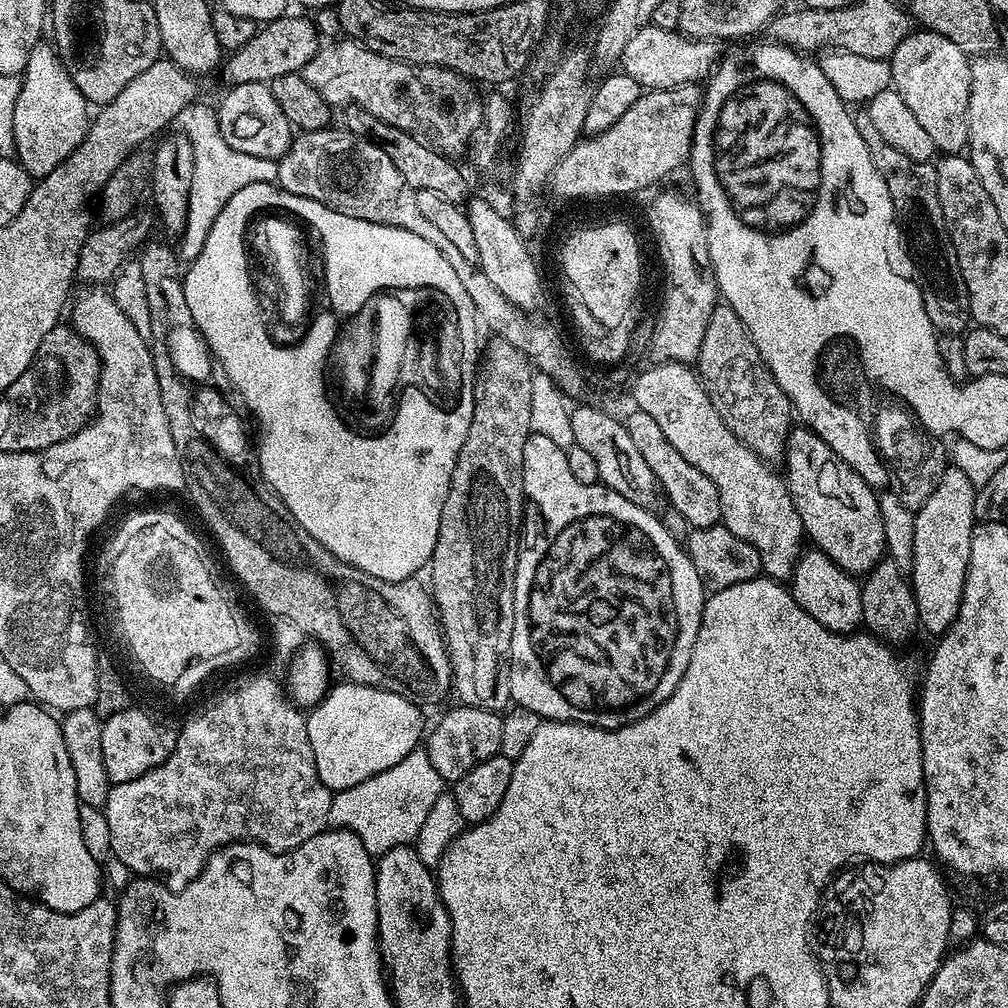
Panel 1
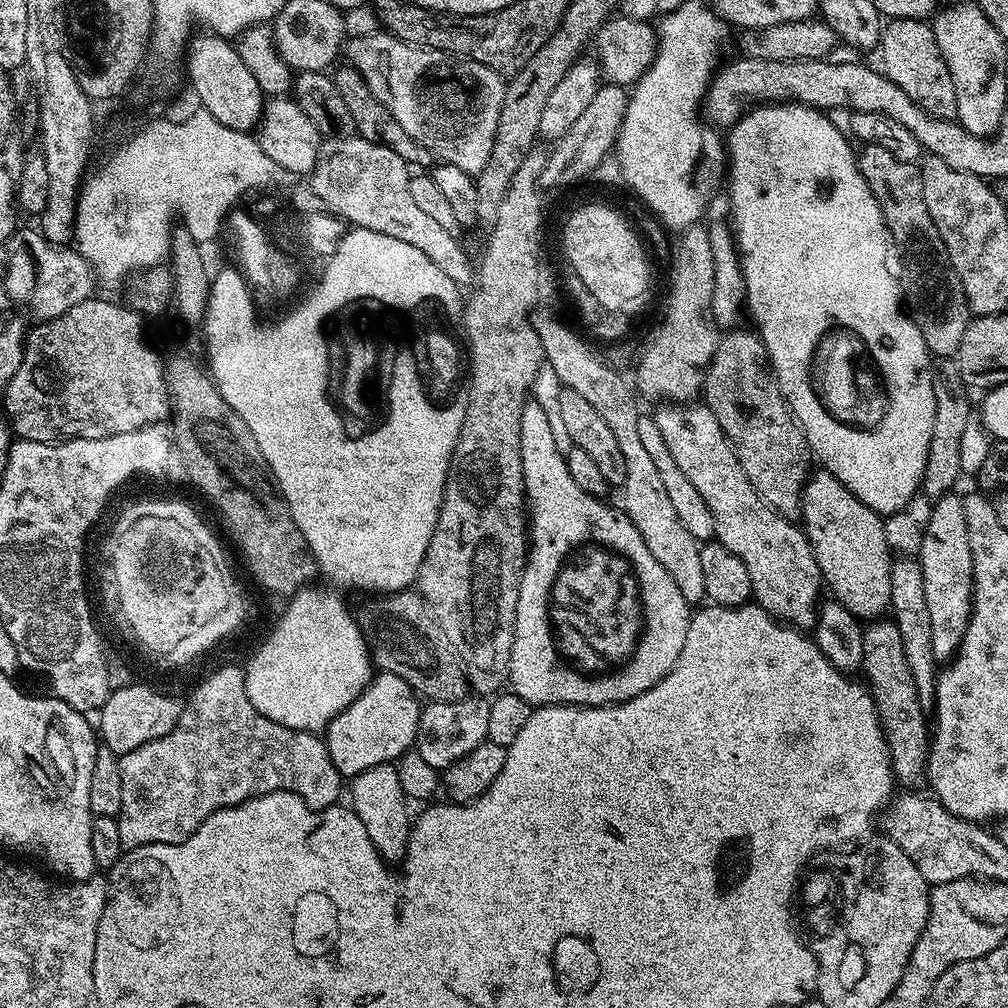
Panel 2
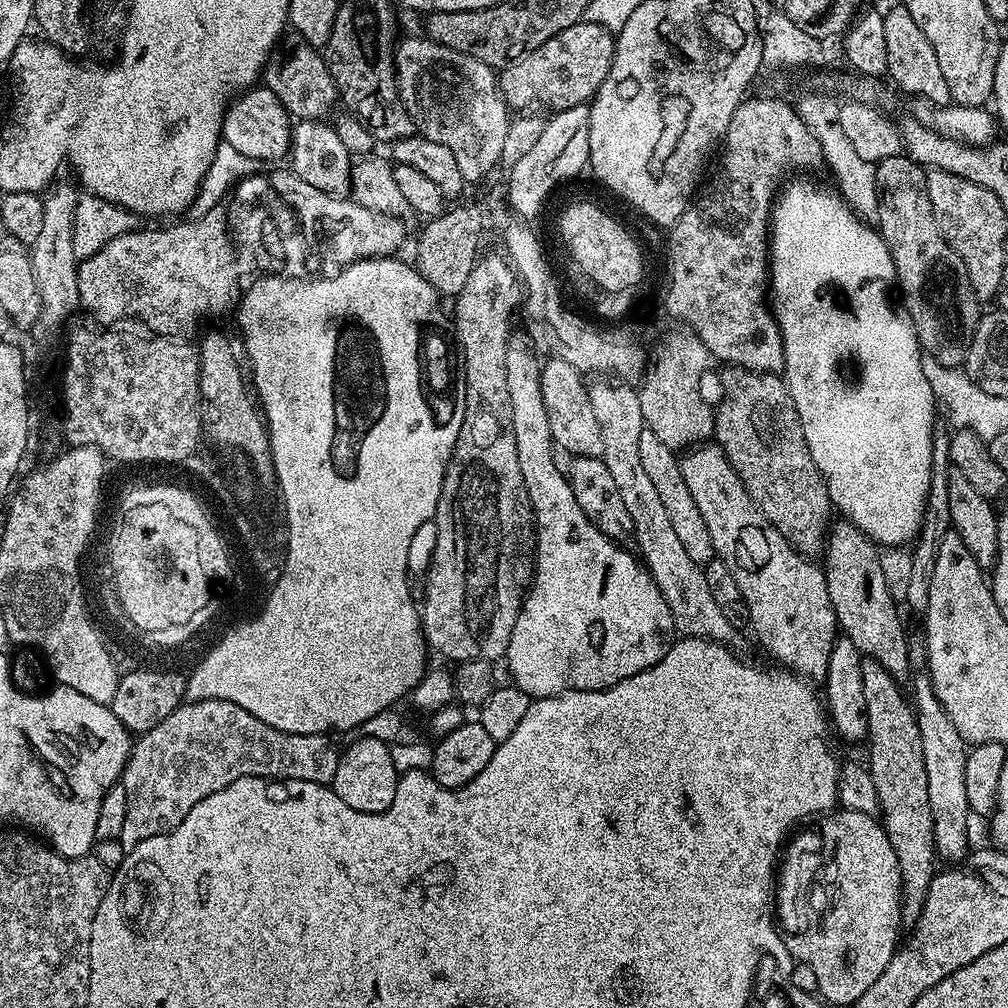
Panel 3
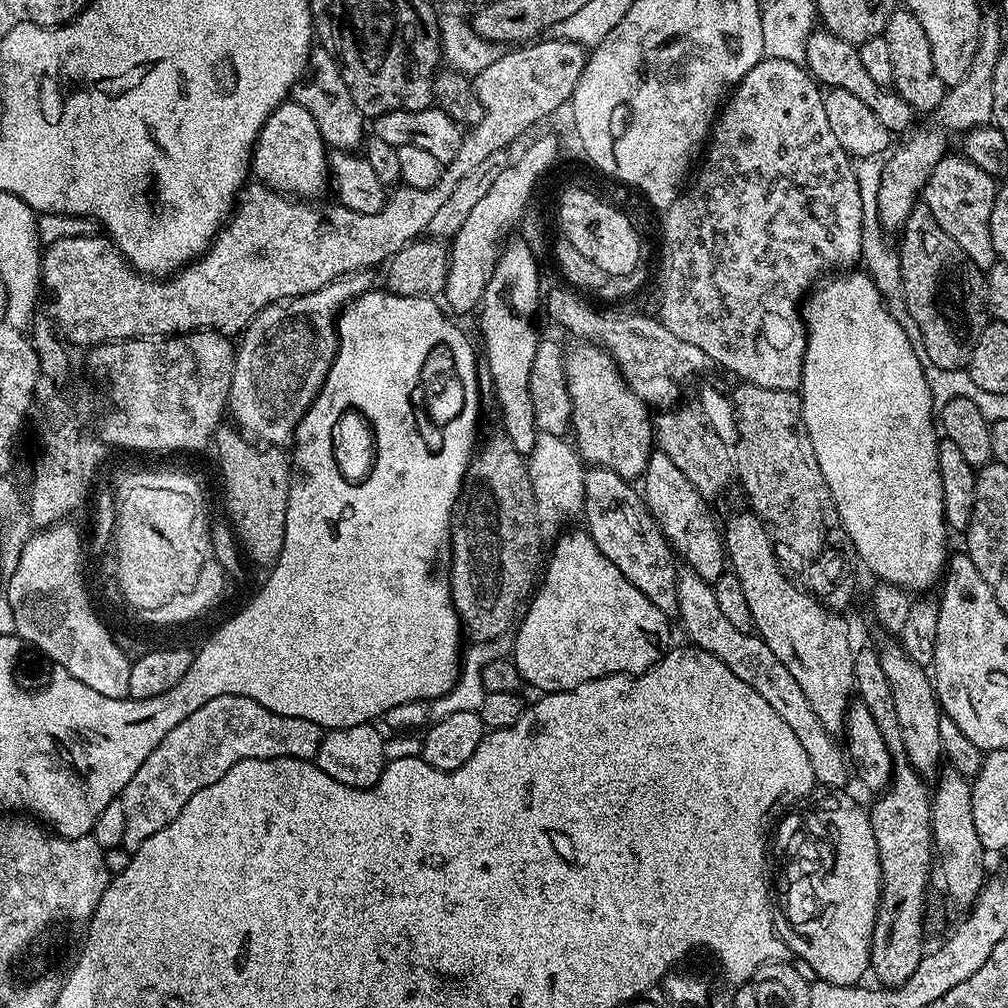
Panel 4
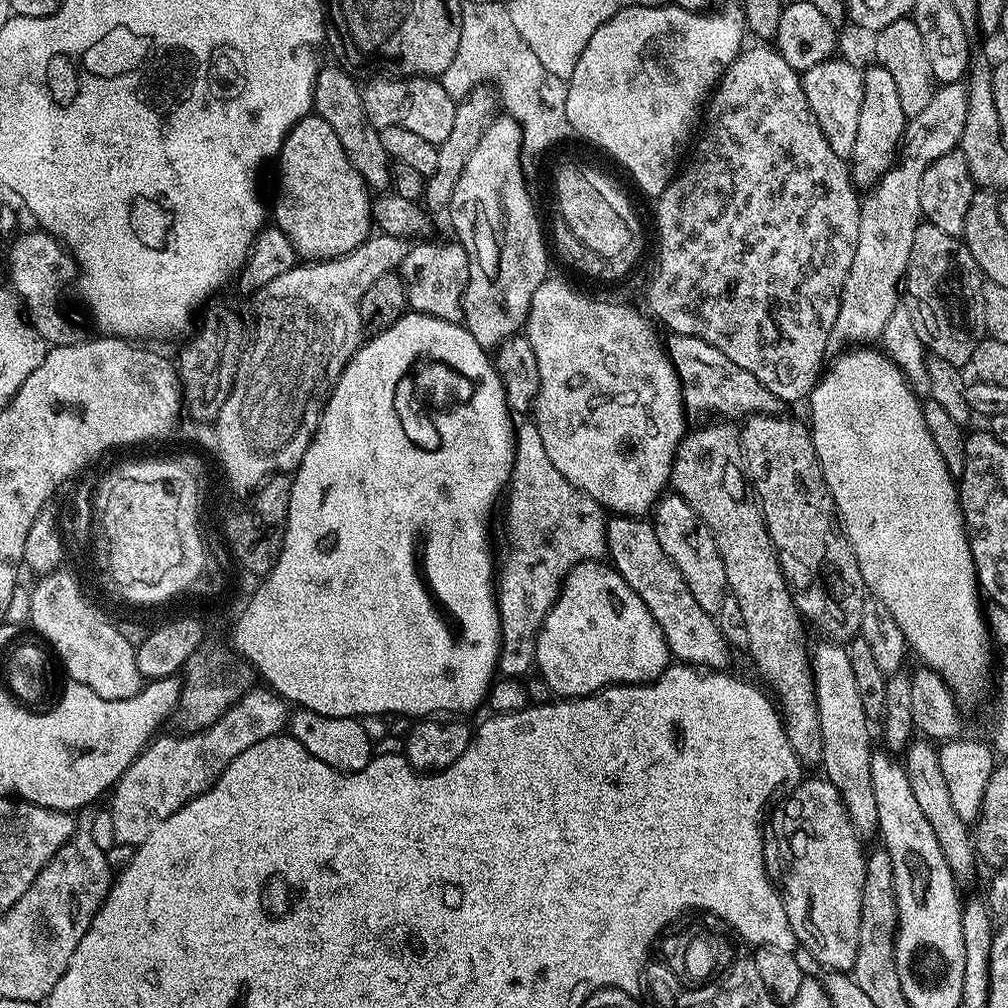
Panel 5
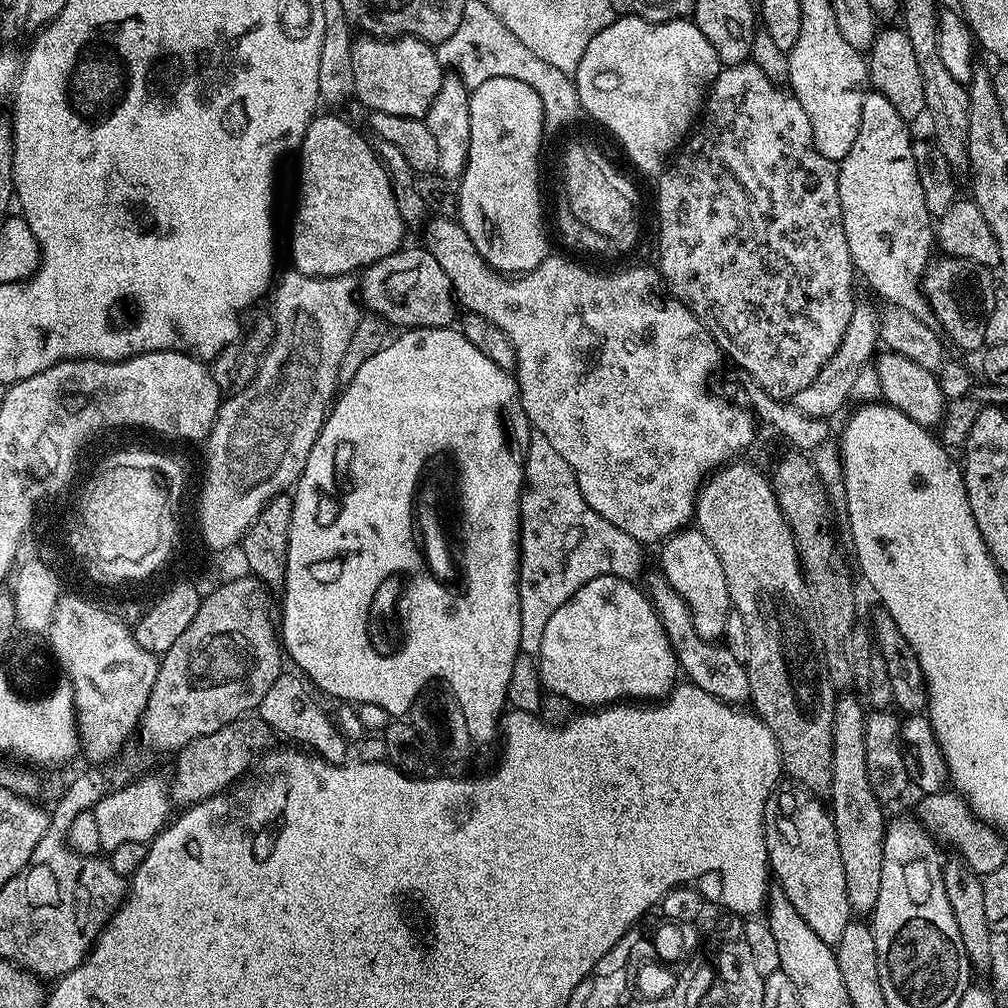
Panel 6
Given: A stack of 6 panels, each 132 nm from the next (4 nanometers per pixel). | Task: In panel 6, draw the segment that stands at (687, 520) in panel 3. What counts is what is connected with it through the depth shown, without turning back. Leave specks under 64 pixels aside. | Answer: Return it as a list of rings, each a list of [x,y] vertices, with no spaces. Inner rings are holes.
[[[695,526],[682,528],[663,541],[659,545],[658,551],[660,551],[659,571],[663,572],[664,578],[670,582],[670,586],[674,586],[674,590],[678,590],[678,594],[682,594],[682,602],[686,602],[686,606],[690,606],[690,618],[694,618],[694,630],[698,630],[698,634],[702,638],[719,641],[726,630],[726,618],[734,609],[730,602],[730,590],[726,586],[726,574],[722,571],[722,562],[718,558],[718,554],[714,554],[714,546],[710,546],[710,542],[706,542],[706,534],[702,534],[700,529]]]

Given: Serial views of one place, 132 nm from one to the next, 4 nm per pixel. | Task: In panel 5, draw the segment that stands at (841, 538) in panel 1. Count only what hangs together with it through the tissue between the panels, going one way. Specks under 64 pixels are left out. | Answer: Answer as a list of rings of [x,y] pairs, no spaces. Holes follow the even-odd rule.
[[[916,738],[911,741],[902,756],[904,773],[910,778],[910,790],[914,790],[922,814],[926,814],[934,836],[942,846],[942,856],[946,858],[946,866],[950,866],[950,874],[957,882],[968,880],[976,872],[978,853],[970,831],[969,821],[958,818],[950,798],[950,790],[946,787],[946,778],[942,775],[939,747],[927,738]]]

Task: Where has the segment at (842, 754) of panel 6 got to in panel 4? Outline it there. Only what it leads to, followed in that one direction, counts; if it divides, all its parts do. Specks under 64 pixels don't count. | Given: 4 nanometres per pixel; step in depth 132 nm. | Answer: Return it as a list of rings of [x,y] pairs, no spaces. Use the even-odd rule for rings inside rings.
[[[751,510],[743,511],[729,518],[728,525],[723,525],[722,535],[727,563],[734,569],[738,582],[742,582],[746,603],[750,605],[753,629],[798,681],[822,726],[833,734],[843,733],[848,705],[856,691],[856,652],[845,617],[821,604],[781,568],[764,521]]]

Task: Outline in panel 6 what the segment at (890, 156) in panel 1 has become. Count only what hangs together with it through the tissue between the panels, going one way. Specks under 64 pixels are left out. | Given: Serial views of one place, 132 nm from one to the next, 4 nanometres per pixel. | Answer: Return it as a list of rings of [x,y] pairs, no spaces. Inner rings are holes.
[[[940,254],[928,261],[922,287],[935,323],[947,343],[964,352],[979,353],[985,347],[986,322],[990,318],[990,310],[994,310],[998,295],[998,284],[993,273],[978,262]]]

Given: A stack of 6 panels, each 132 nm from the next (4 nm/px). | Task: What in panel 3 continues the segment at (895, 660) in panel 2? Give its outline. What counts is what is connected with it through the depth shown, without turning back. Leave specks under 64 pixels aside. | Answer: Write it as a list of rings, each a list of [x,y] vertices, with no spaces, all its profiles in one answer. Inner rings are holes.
[[[867,658],[862,662],[862,687],[866,694],[866,716],[868,718],[868,739],[866,749],[868,748],[868,760],[866,759],[866,767],[872,781],[874,782],[874,790],[878,794],[880,802],[879,811],[884,812],[882,815],[882,823],[884,825],[884,833],[890,838],[890,842],[894,846],[894,854],[898,854],[898,866],[902,874],[902,886],[900,887],[900,918],[905,925],[915,925],[916,920],[922,914],[922,906],[926,902],[926,894],[930,894],[930,882],[936,877],[938,871],[938,857],[936,854],[936,844],[934,842],[934,818],[930,814],[930,793],[926,787],[926,762],[922,758],[922,734],[918,734],[918,726],[916,725],[916,714],[913,705],[904,697],[901,681],[896,680],[886,670],[873,660]]]

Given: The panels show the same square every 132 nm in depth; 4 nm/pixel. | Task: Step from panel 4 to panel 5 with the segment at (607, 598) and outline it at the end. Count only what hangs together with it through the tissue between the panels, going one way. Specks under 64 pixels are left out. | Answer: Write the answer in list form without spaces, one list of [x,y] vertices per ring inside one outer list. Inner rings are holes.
[[[584,560],[564,580],[560,597],[546,614],[536,636],[536,663],[538,676],[546,681],[560,698],[591,696],[614,684],[651,684],[670,666],[668,643],[654,622],[654,614],[646,610],[646,602],[630,590],[626,578],[618,574],[611,563],[604,560]]]

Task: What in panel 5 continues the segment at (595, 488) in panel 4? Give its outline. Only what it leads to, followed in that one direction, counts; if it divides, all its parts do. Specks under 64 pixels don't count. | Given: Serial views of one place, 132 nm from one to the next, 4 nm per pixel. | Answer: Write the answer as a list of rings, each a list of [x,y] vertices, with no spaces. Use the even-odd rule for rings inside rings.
[[[613,515],[606,524],[606,538],[612,567],[626,578],[630,590],[646,602],[646,610],[654,614],[654,622],[658,622],[658,630],[662,630],[666,638],[669,653],[679,663],[691,664],[701,670],[727,669],[734,655],[733,649],[716,624],[715,615],[698,606],[678,566],[666,558],[666,550],[662,550],[658,542],[655,523],[638,516]]]

